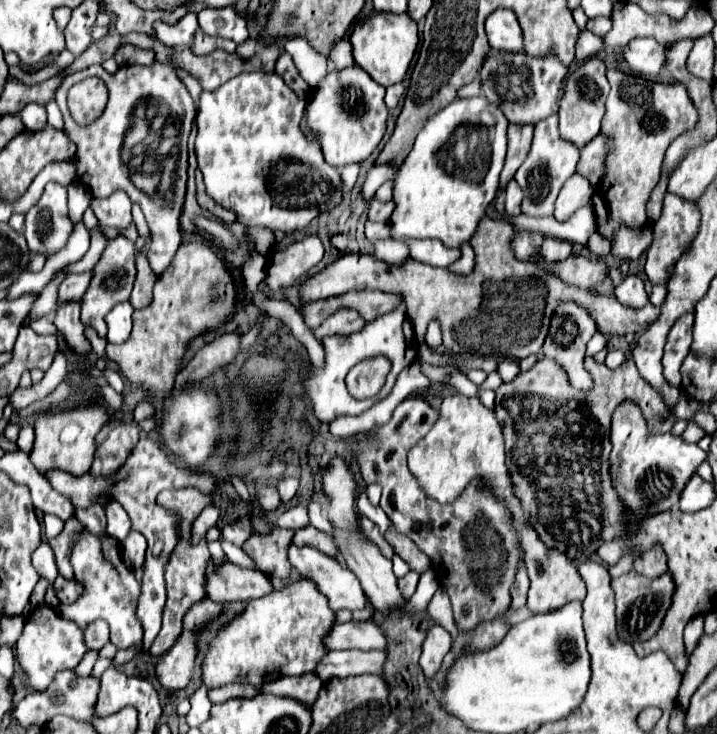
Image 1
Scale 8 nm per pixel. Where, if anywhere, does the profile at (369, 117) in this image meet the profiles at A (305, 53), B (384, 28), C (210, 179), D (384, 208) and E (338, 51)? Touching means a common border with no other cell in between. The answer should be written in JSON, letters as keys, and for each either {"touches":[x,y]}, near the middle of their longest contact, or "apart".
{"A":{"touches":[322,79]},"B":{"touches":[370,75]},"C":{"touches":[315,139]},"D":"apart","E":{"touches":[343,68]}}

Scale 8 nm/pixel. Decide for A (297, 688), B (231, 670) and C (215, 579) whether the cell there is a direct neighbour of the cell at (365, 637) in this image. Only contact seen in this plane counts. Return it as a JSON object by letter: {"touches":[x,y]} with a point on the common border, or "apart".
{"A":"apart","B":{"touches":[326,637]},"C":"apart"}

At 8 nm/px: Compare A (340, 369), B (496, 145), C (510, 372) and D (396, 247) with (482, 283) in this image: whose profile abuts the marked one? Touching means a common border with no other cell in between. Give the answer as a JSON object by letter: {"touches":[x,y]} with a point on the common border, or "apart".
{"A":{"touches":[408,317]},"B":{"touches":[476,229]},"C":{"touches":[509,357]},"D":{"touches":[390,262]}}

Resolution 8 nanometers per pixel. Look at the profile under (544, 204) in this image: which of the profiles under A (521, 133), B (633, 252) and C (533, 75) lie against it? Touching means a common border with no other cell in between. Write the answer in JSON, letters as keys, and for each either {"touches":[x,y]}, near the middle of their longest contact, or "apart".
{"A":{"touches":[528,151]},"B":"apart","C":{"touches":[545,117]}}

